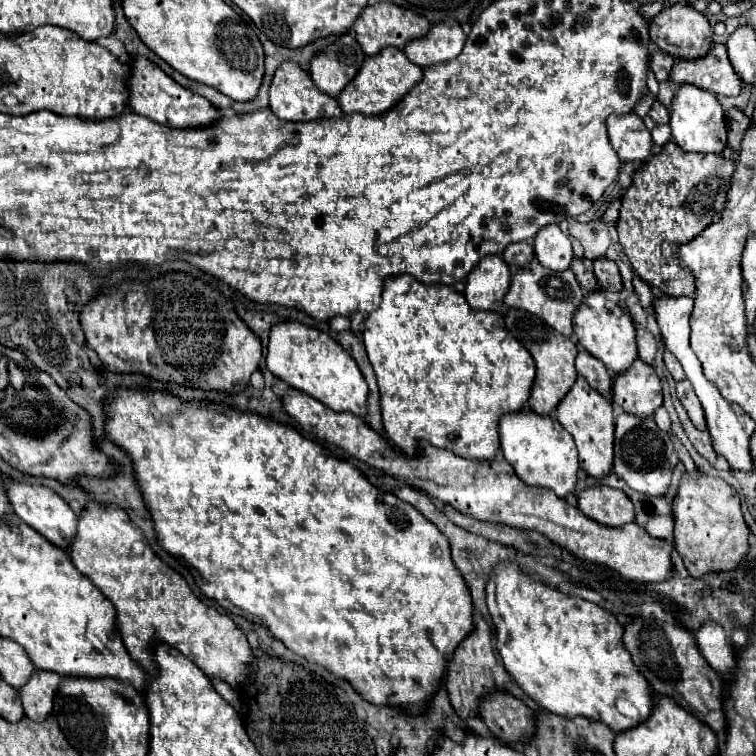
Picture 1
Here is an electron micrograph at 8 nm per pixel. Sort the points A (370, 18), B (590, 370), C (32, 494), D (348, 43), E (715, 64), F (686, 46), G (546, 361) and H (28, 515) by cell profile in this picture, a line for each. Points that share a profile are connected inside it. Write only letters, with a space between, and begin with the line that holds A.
A
B
C H
D
E
F
G

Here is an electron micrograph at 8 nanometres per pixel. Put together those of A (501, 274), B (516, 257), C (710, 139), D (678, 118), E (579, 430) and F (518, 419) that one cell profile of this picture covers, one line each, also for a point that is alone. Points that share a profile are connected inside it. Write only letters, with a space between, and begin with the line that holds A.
A
B
C D
E
F

